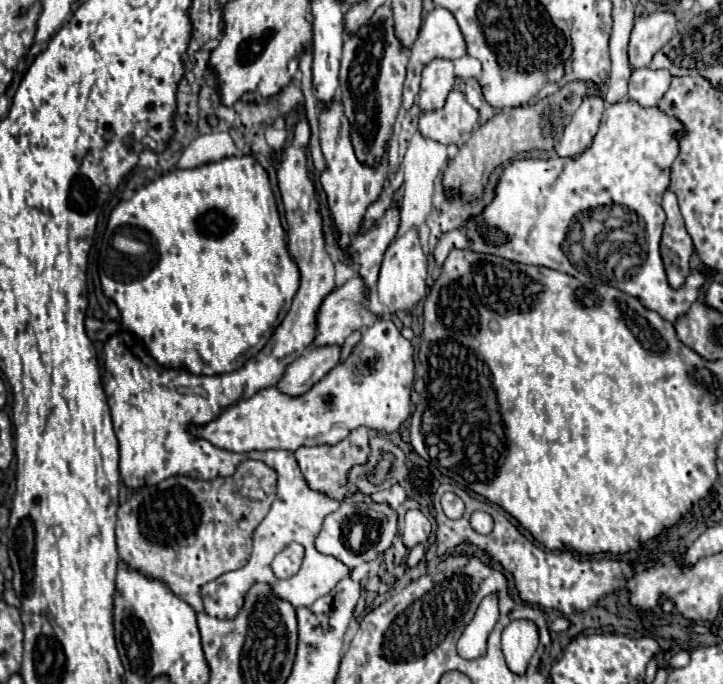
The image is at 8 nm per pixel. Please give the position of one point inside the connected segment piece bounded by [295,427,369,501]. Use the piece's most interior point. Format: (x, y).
(325, 467)

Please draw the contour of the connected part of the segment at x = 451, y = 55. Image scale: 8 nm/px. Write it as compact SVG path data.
M435 7L433 11L429 11L427 19L423 21L419 35L411 47L411 57L409 57L409 65L407 65L407 79L405 79L405 91L403 91L403 107L411 109L419 91L419 79L421 79L421 71L423 67L435 59L435 57L443 57L443 59L459 59L463 57L465 51L465 41L461 35L461 29L453 17L451 11L443 9L443 7Z

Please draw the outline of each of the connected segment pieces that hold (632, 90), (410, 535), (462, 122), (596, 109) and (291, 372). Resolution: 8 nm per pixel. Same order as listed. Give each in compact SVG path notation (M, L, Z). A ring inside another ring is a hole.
M635 69L629 79L629 99L637 101L641 107L655 107L657 101L663 97L665 89L669 89L669 83L671 73L665 69Z
M409 509L403 517L403 543L411 549L417 543L427 543L431 535L431 521L419 509Z
M453 89L441 109L421 113L419 131L423 137L451 145L459 143L461 135L471 131L477 119L479 119L477 109L467 103L461 91Z
M587 95L581 107L575 111L571 123L565 127L565 133L557 147L557 155L575 157L577 153L583 153L597 133L603 109L605 103L599 95Z
M309 349L287 365L285 375L277 383L277 389L289 397L305 395L315 383L319 383L339 363L337 349Z

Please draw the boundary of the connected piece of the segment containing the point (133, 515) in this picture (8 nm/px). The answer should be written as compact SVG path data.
M243 461L239 463L233 477L215 477L211 481L201 481L193 477L169 477L157 485L145 485L139 491L133 491L125 503L117 509L117 551L121 561L129 561L133 569L161 579L177 593L181 599L189 601L193 609L203 611L201 587L209 581L215 581L223 573L241 569L251 557L251 535L259 521L267 515L273 503L277 473L261 461Z

